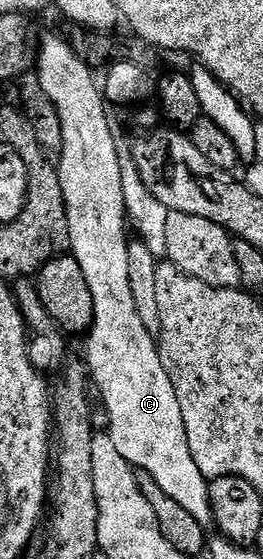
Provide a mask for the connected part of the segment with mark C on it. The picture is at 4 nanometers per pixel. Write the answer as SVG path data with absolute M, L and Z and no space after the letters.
M47 34L43 38L43 43L38 43L37 46L37 77L41 88L45 88L45 96L49 96L49 100L53 100L53 104L57 108L57 116L61 116L61 133L65 135L65 144L63 151L59 153L57 159L57 169L59 171L59 179L61 180L61 192L65 196L65 204L67 205L67 219L69 220L69 240L71 241L70 257L77 260L77 264L81 264L81 272L85 272L85 284L89 284L89 293L93 295L93 324L89 333L86 335L87 355L85 361L89 371L89 377L93 383L94 389L103 399L101 405L107 411L107 424L113 444L117 444L117 452L121 456L125 456L127 465L135 467L136 471L153 476L153 480L157 480L157 484L161 484L161 488L169 496L173 496L173 500L177 500L177 504L181 504L181 508L185 508L185 512L191 513L196 520L205 528L210 527L213 522L211 512L211 501L209 500L209 492L207 491L208 480L201 472L201 468L197 468L197 463L193 461L193 456L189 452L189 440L185 436L185 423L181 416L181 403L177 401L177 392L173 388L173 380L169 380L169 372L165 372L165 364L161 364L161 356L156 337L146 330L141 322L141 317L137 313L136 301L133 300L132 289L129 288L128 275L128 259L129 252L127 246L129 243L129 221L127 218L127 209L125 208L125 196L121 192L121 164L119 163L119 147L120 143L115 142L115 134L111 131L111 122L107 119L107 110L109 111L108 103L103 97L103 92L100 83L95 82L96 71L88 66L86 62L81 60L81 56L77 56L77 52L73 52L70 41L66 37L58 38L55 34Z

